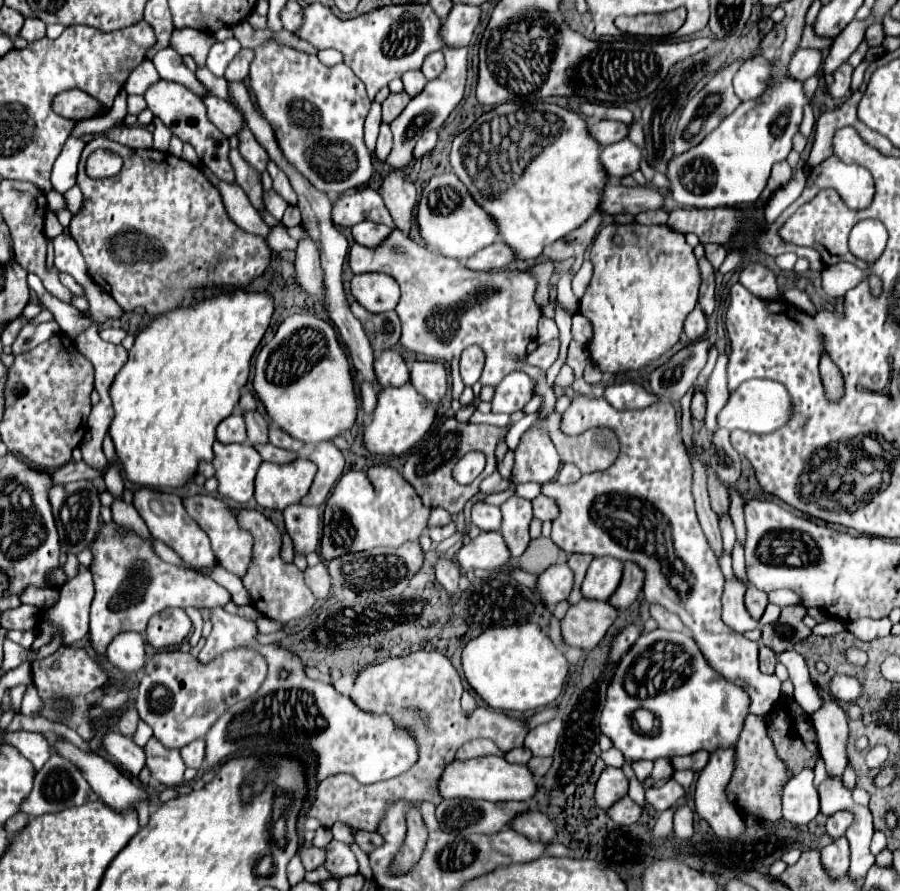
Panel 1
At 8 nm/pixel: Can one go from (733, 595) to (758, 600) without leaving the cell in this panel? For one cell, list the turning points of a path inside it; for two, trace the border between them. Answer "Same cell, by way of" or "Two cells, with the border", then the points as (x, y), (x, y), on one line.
Two cells, with the border (749, 585), (744, 598), (745, 607), (747, 608), (747, 611), (751, 614), (751, 617), (753, 617), (753, 619), (756, 619), (759, 622)

